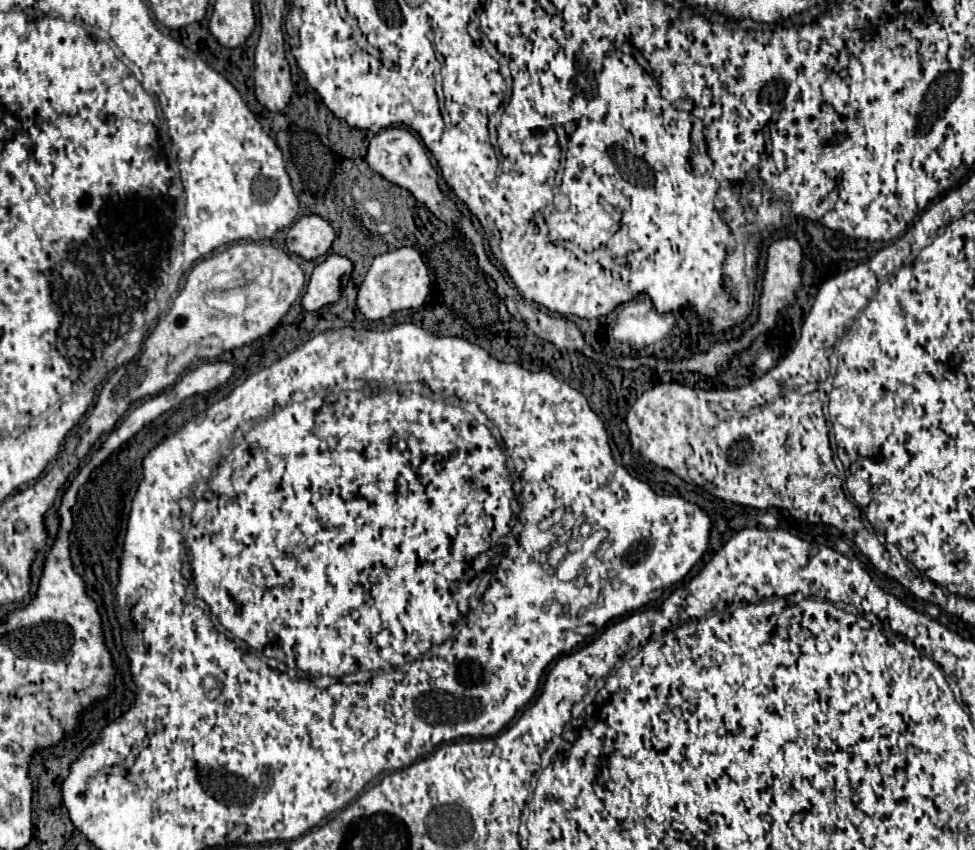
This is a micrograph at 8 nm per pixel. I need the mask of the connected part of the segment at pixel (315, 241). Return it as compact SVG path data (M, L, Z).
M314 214L302 216L286 234L286 248L304 260L316 260L324 256L332 242L334 230L330 222Z

